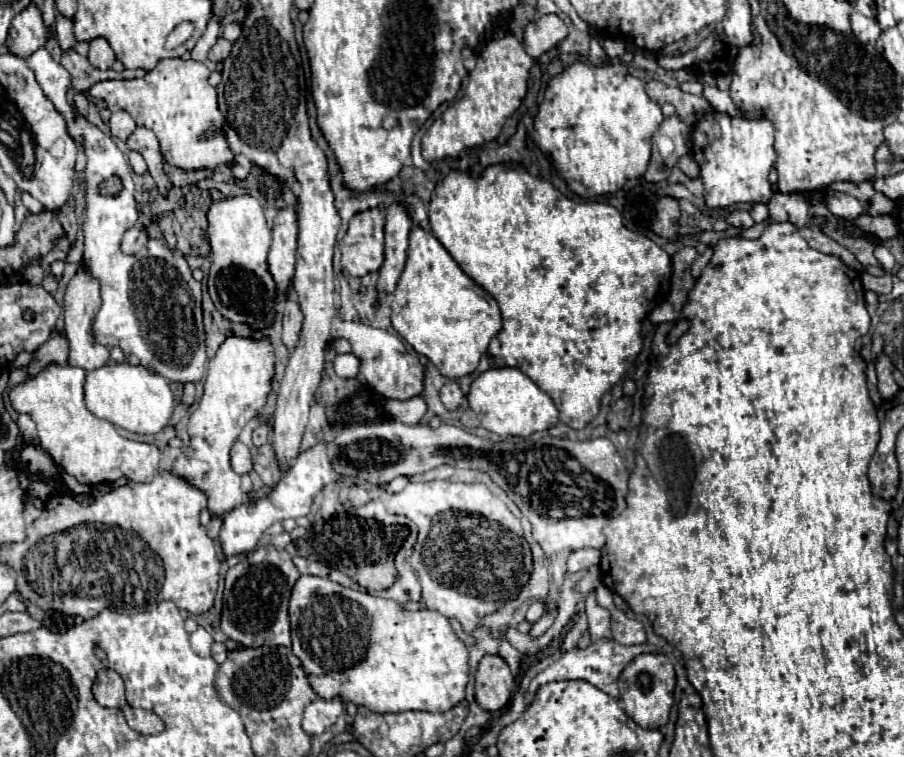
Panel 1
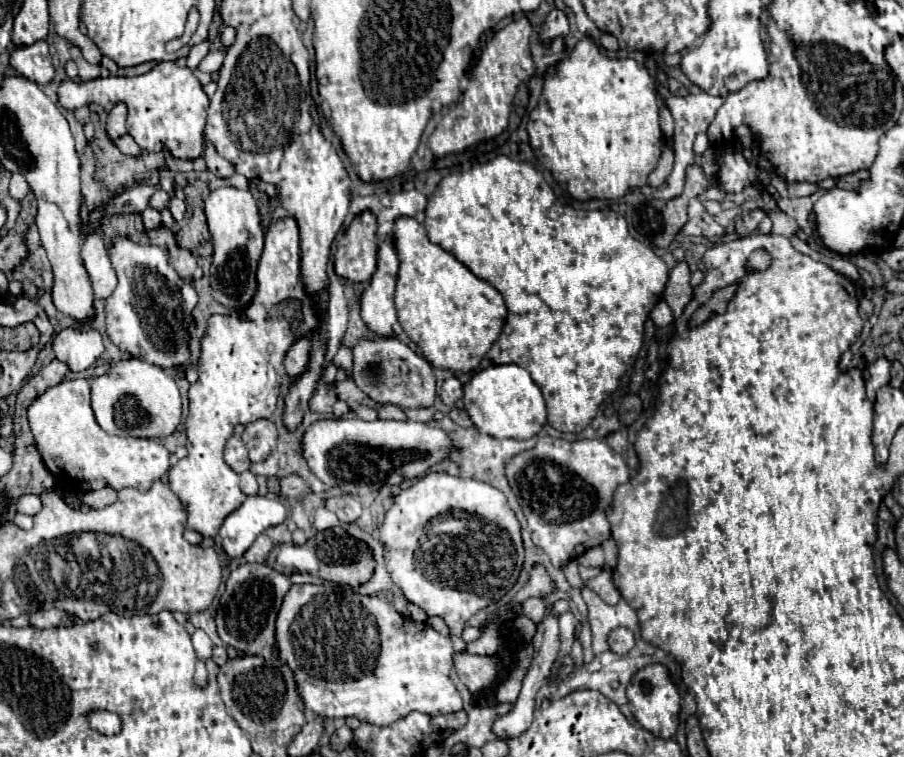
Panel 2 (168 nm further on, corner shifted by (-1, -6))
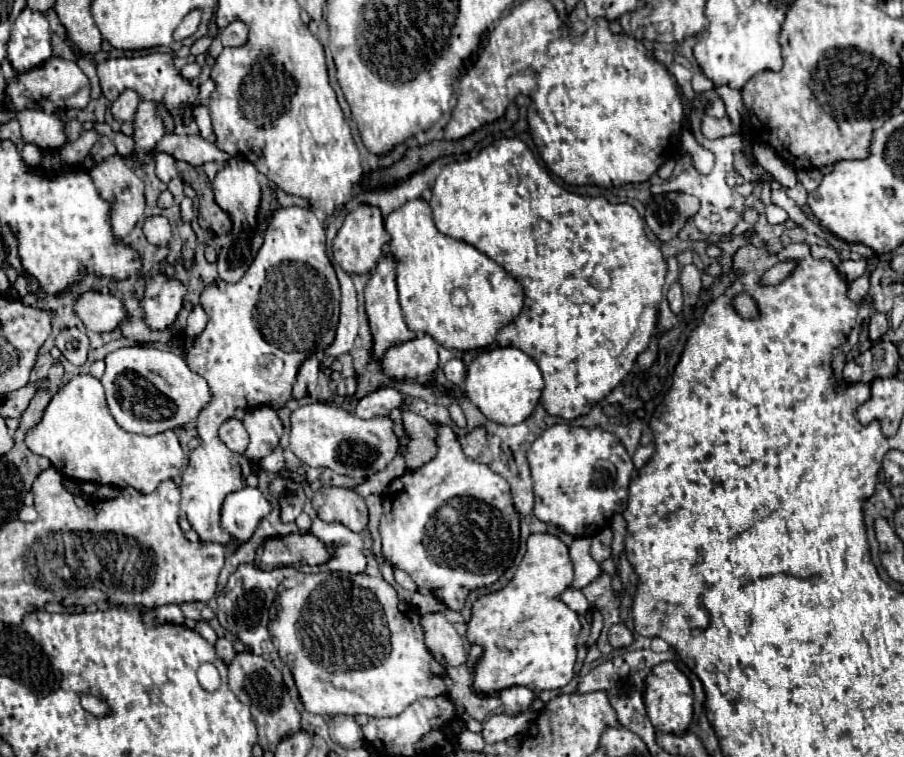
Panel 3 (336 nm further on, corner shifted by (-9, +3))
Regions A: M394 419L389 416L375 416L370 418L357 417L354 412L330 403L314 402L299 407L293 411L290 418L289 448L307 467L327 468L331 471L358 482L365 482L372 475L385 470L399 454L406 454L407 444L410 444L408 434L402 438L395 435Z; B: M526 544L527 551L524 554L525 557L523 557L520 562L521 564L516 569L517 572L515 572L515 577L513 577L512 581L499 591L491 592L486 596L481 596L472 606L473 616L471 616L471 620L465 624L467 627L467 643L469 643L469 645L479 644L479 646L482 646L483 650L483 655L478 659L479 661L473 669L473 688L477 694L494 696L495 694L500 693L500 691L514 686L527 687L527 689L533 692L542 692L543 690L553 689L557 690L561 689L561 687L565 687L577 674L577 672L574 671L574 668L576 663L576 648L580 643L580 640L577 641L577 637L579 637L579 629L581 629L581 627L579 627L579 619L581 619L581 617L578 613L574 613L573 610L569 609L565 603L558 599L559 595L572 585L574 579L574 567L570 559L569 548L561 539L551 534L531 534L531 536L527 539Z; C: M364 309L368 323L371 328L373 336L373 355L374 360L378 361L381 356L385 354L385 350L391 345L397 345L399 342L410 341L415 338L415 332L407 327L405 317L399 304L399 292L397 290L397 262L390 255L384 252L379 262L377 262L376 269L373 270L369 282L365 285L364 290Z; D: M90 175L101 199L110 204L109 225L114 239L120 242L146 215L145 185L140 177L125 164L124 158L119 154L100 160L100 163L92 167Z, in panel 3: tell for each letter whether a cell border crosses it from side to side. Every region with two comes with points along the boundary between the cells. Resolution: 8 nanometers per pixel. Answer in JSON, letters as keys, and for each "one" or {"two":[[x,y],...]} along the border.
{"A":"one","B":"one","C":"one","D":"one"}

